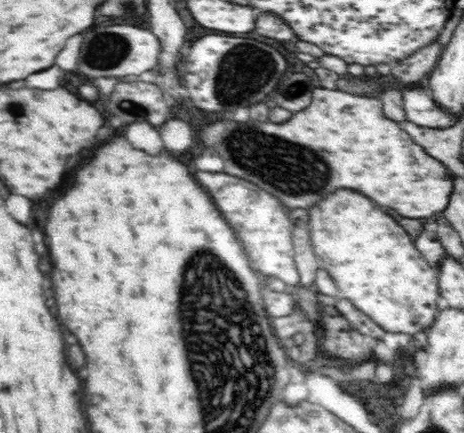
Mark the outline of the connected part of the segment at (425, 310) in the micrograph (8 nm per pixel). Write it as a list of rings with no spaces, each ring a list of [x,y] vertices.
[[[341,190],[325,198],[319,206],[311,208],[311,243],[315,254],[321,258],[321,266],[331,275],[341,297],[349,298],[355,306],[365,312],[385,332],[415,335],[431,328],[439,310],[440,290],[438,267],[433,267],[423,254],[415,248],[409,234],[383,210],[379,210],[369,198]]]

